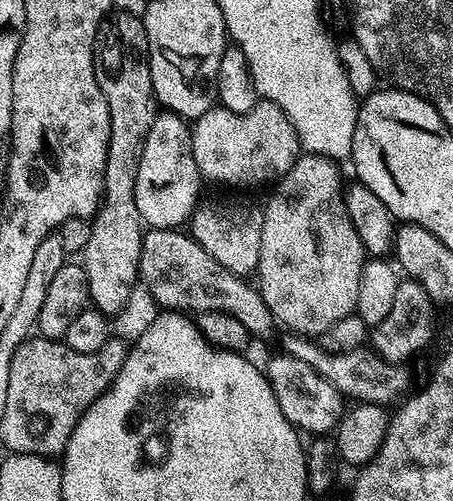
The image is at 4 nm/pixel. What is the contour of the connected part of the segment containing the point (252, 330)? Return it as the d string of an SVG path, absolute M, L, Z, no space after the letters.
M150 229L142 236L142 262L140 264L140 279L144 286L151 292L157 303L162 309L178 309L183 303L191 312L200 311L223 311L232 317L236 317L236 321L240 321L240 325L244 325L244 329L255 340L270 339L274 335L274 327L276 328L276 320L272 309L268 309L268 305L264 301L264 297L259 293L257 286L253 282L247 281L243 276L233 275L228 269L224 269L224 265L220 265L212 258L210 254L200 244L195 243L193 238L186 237L183 241L178 233L171 234L166 229Z

